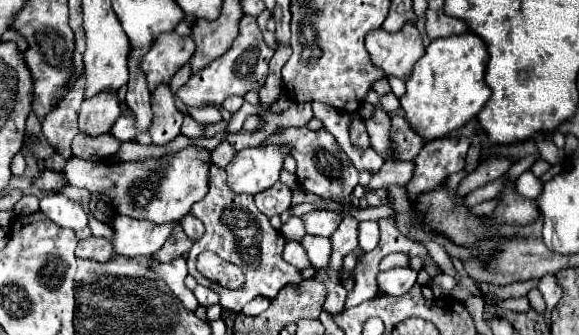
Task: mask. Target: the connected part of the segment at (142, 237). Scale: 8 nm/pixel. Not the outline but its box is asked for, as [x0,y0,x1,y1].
[111,215,173,257]

